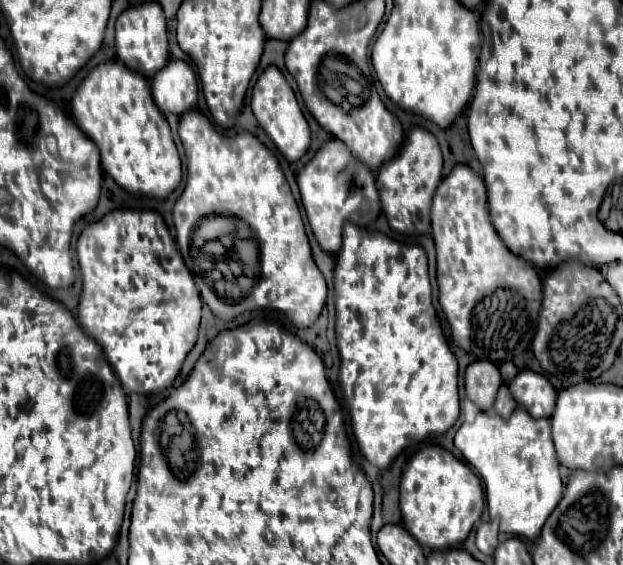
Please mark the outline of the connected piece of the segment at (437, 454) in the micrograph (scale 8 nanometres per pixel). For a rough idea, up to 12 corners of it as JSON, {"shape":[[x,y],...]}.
{"shape":[[438,445],[400,481],[406,531],[462,547],[484,509],[480,479]]}

